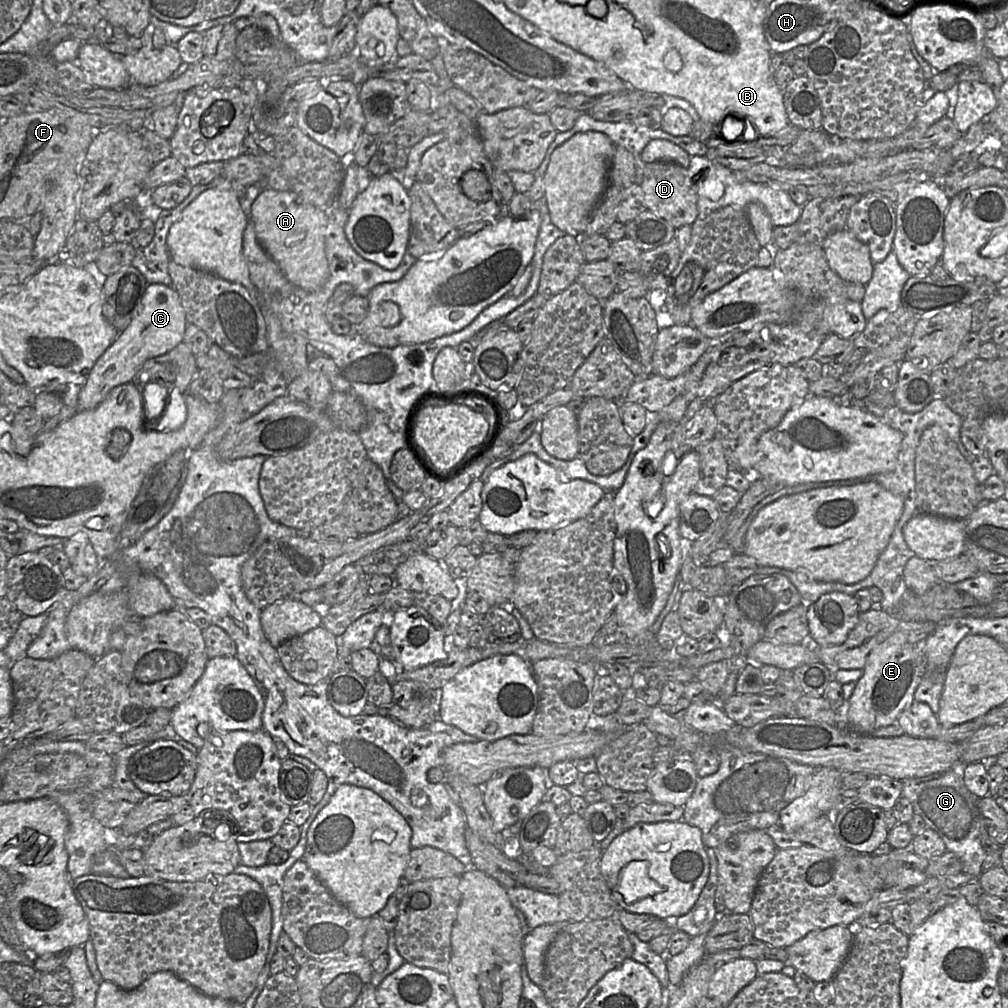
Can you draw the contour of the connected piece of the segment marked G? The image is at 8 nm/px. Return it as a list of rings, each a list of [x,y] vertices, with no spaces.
[[[959,763],[941,774],[905,778],[902,784],[902,796],[910,801],[915,814],[925,820],[927,828],[939,834],[947,850],[954,852],[960,858],[963,864],[962,872],[979,878],[987,855],[981,845],[980,835],[987,827],[979,809],[980,798],[970,792],[964,783],[964,764]]]

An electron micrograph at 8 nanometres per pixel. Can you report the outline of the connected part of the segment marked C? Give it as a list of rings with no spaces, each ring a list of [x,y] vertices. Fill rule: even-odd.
[[[160,283],[148,284],[139,312],[96,361],[85,384],[80,387],[77,410],[93,409],[107,397],[113,388],[133,382],[148,359],[166,354],[183,341],[187,324],[185,310],[176,289]]]

